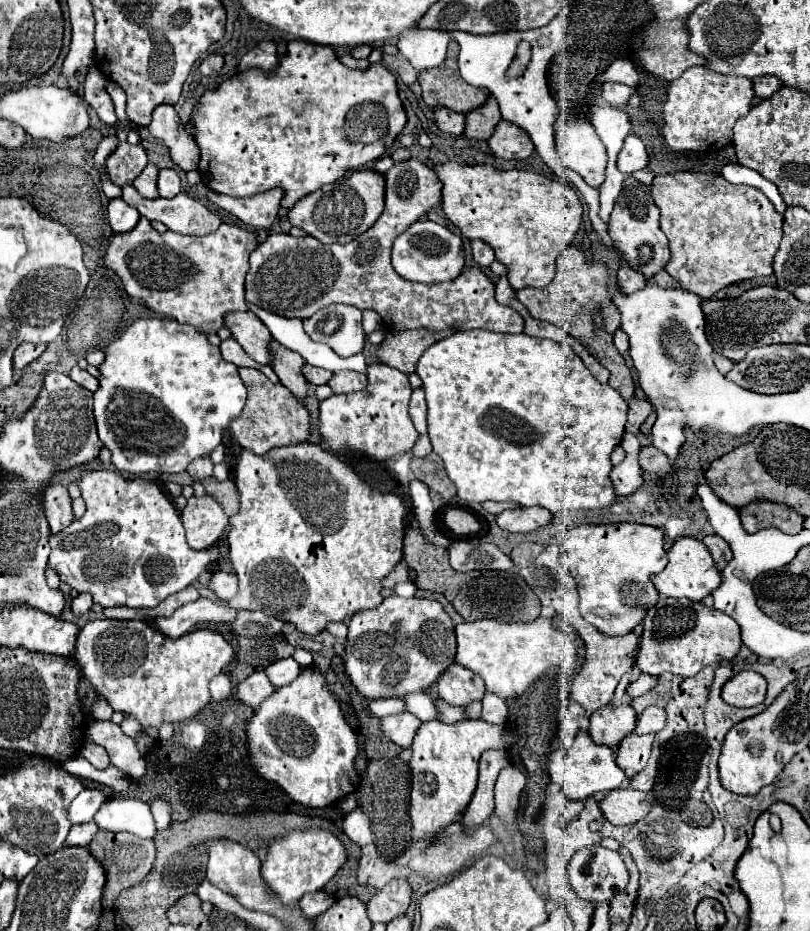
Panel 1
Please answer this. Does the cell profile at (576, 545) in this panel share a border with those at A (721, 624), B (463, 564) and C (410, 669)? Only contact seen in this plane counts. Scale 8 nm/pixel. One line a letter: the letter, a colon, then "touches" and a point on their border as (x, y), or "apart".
A: touches (648, 610)
B: apart
C: apart

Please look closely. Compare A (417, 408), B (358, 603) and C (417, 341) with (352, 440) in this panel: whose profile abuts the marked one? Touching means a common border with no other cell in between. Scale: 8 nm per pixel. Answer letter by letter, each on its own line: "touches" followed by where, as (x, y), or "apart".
A: touches (410, 414)
B: touches (329, 451)
C: touches (393, 367)

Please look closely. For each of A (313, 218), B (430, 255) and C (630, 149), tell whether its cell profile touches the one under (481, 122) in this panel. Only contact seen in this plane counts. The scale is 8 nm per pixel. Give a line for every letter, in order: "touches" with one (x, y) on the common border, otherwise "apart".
A: apart
B: apart
C: apart

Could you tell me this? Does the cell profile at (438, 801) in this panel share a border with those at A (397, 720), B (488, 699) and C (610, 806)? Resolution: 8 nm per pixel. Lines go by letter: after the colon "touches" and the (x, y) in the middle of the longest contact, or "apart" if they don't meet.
A: touches (415, 733)
B: touches (492, 723)
C: apart

